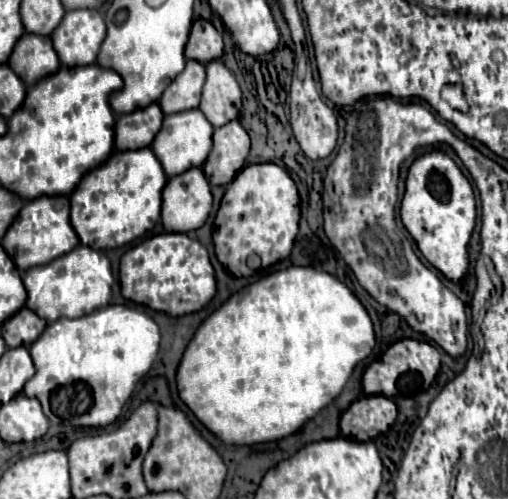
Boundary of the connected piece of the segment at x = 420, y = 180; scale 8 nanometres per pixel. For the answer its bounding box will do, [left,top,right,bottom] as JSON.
[400,151,476,283]

